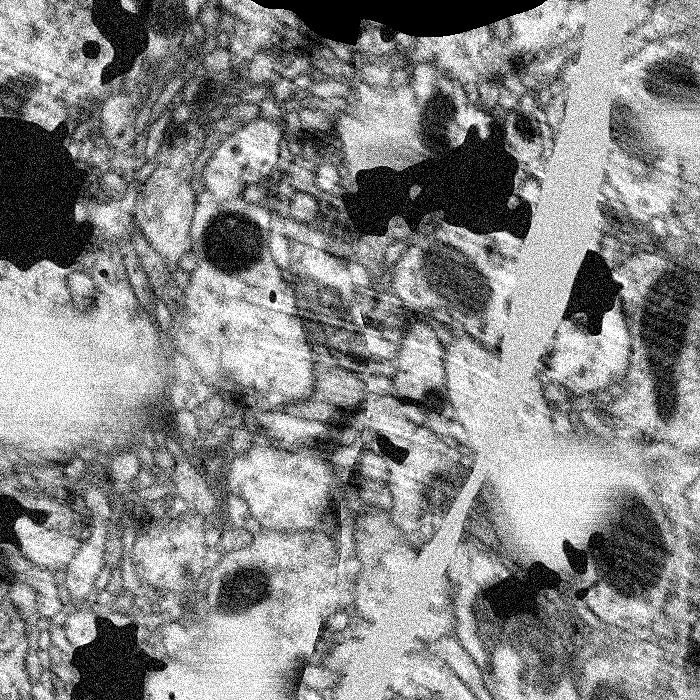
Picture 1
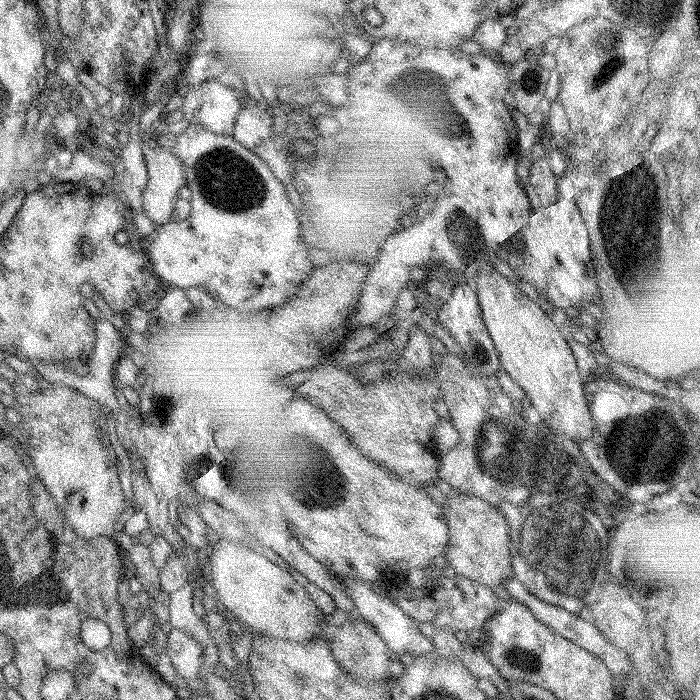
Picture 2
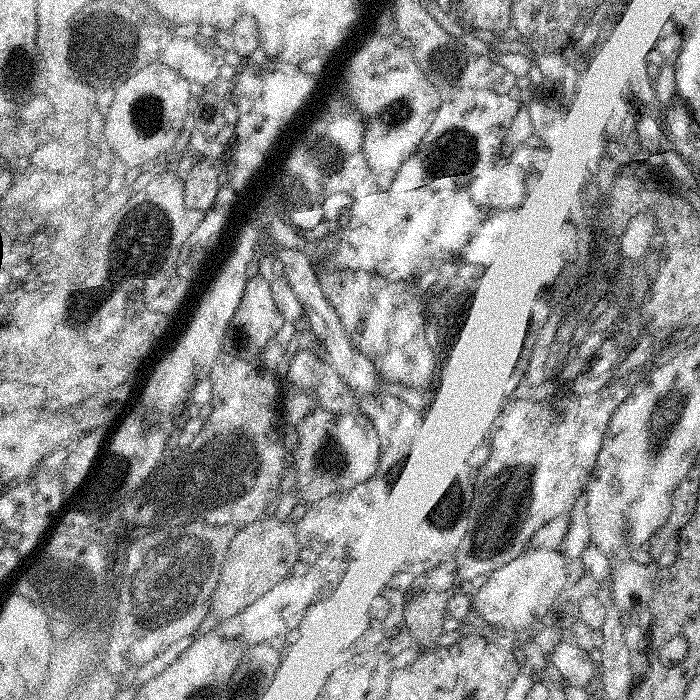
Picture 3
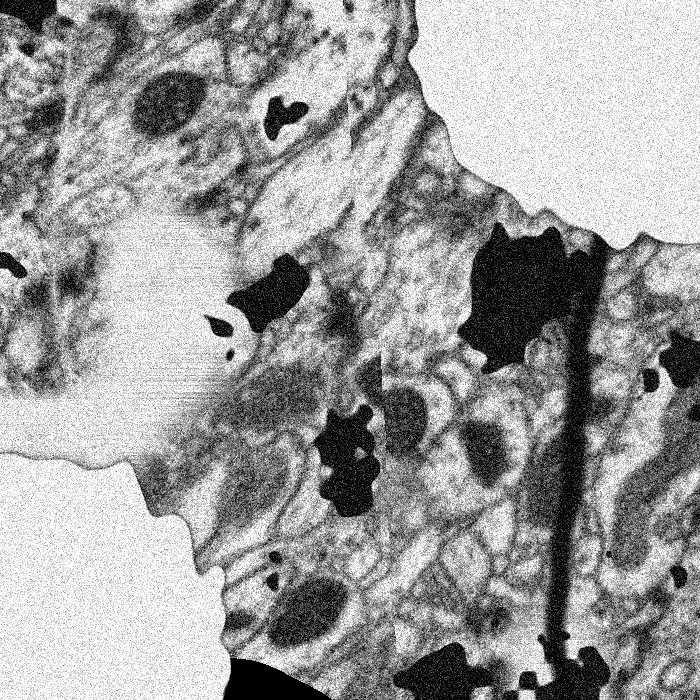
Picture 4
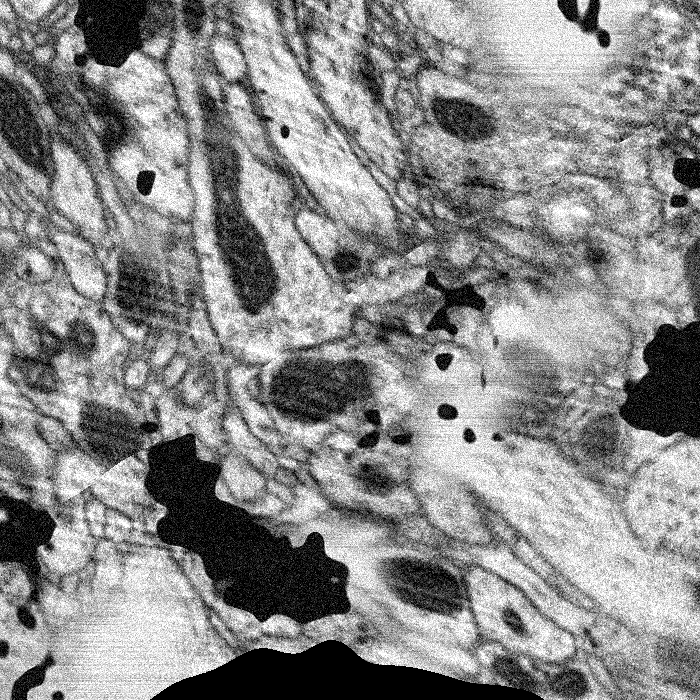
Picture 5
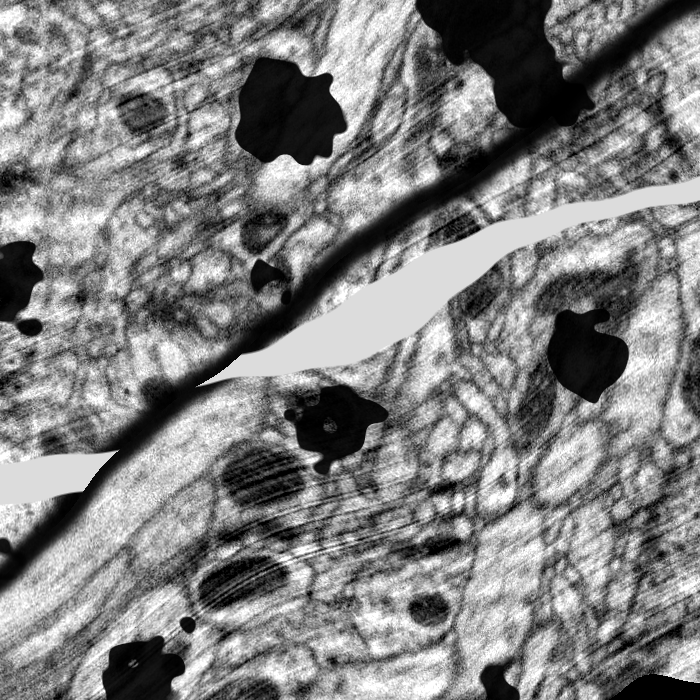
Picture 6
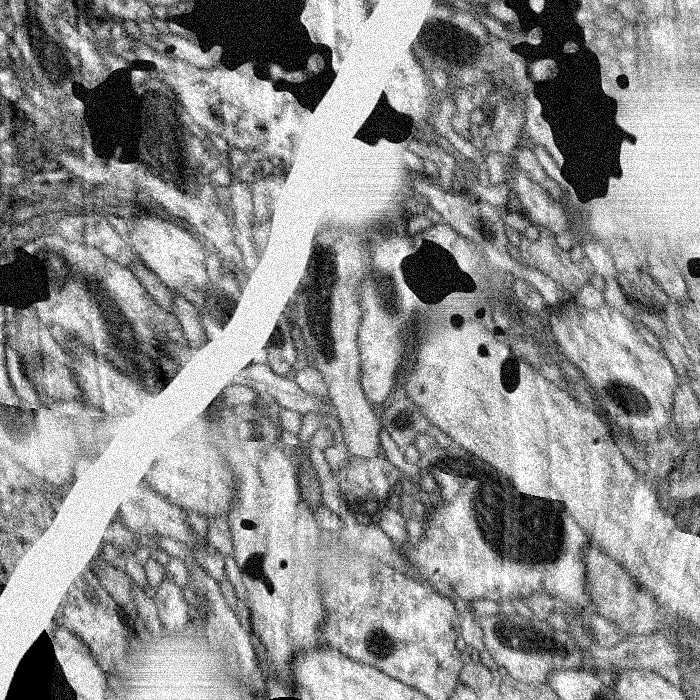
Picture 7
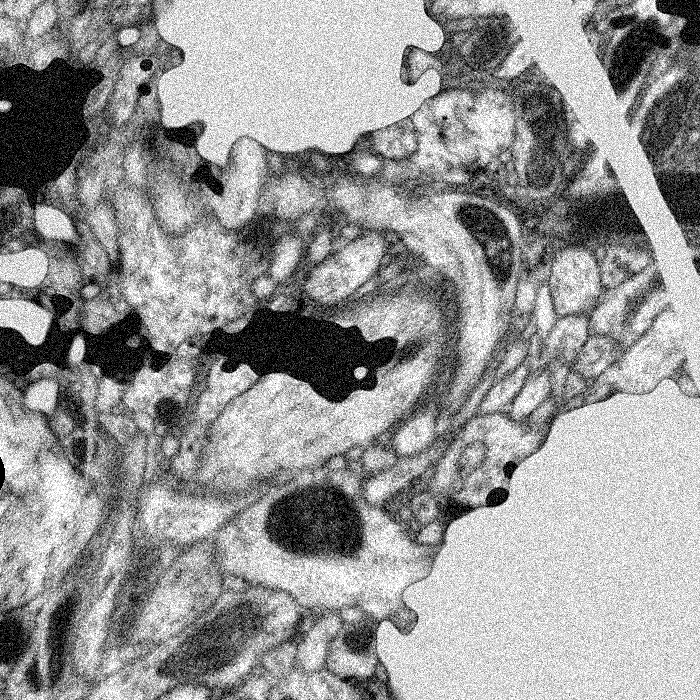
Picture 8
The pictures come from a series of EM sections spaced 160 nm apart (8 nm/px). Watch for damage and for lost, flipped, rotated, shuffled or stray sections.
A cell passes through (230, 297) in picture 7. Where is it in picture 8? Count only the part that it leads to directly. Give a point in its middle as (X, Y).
(499, 395)

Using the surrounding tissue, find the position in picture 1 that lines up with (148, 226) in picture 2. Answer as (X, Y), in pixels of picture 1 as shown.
(142, 293)

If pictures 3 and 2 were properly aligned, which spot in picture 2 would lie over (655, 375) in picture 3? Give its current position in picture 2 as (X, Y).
(72, 387)

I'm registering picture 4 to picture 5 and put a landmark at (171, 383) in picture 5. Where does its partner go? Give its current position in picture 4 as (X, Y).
(524, 408)

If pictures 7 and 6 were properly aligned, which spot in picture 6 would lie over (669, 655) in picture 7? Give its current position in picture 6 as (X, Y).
(93, 614)

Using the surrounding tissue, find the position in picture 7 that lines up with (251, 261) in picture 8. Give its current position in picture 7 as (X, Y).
(507, 211)

